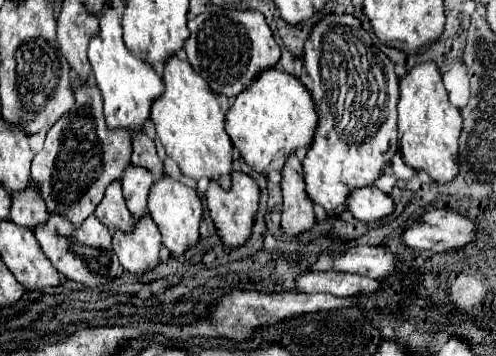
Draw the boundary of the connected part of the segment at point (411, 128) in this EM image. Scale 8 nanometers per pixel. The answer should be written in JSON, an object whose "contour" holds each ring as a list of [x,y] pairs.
{"contour":[[[428,60],[416,64],[400,78],[398,134],[400,152],[408,166],[422,168],[436,182],[450,182],[458,174],[458,136],[462,130],[460,110],[448,100],[438,66]]]}

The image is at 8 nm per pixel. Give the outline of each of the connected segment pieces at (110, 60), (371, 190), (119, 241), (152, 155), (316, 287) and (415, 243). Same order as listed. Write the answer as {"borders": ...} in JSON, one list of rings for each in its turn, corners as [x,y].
{"borders":[[[[104,6],[104,12],[100,14],[100,30],[98,34],[90,36],[88,58],[92,64],[94,80],[104,98],[104,116],[108,128],[118,128],[118,126],[126,130],[142,128],[144,120],[150,116],[152,102],[164,92],[164,84],[150,62],[134,56],[130,48],[126,48],[122,40],[120,16],[114,6]]],[[[376,186],[354,188],[354,192],[350,192],[348,196],[348,210],[352,212],[354,218],[362,222],[380,220],[382,216],[388,216],[392,208],[394,208],[392,198],[378,190]]],[[[150,214],[134,220],[134,232],[114,232],[114,252],[124,270],[140,274],[160,260],[160,232]]],[[[144,130],[132,132],[132,164],[148,168],[154,178],[164,174],[164,164],[156,154],[156,142]]],[[[306,272],[296,280],[296,290],[314,294],[324,292],[338,298],[354,296],[358,292],[376,292],[380,288],[378,280],[360,274],[344,274],[344,272]]],[[[428,210],[418,222],[406,226],[400,242],[418,250],[456,250],[476,238],[474,222],[450,210]]]]}

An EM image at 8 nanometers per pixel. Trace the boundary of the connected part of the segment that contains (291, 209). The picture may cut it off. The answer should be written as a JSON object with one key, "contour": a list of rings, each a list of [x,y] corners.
{"contour":[[[292,152],[286,160],[286,168],[282,168],[282,228],[288,236],[296,236],[304,230],[310,230],[314,224],[314,208],[312,200],[306,192],[306,182],[302,176],[302,164]]]}

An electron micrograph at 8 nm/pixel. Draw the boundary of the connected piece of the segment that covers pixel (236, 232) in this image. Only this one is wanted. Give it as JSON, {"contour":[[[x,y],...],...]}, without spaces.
{"contour":[[[232,170],[230,178],[232,178],[230,190],[224,190],[218,182],[210,180],[210,186],[206,190],[206,196],[208,196],[206,204],[208,204],[210,216],[214,220],[214,226],[218,228],[222,242],[226,246],[240,246],[248,240],[250,228],[254,224],[254,214],[258,210],[258,184],[254,182],[252,176],[248,176],[244,172],[236,172],[236,170]]]}

